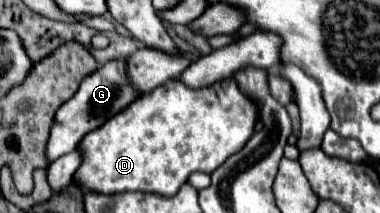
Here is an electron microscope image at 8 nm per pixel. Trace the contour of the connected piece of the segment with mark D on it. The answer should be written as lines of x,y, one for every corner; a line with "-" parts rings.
173,79
137,97
127,109
81,139
81,165
73,183
103,195
141,191
171,197
193,171
213,173
229,155
237,153
253,135
255,121
257,105
239,91
233,79
203,89
189,89

